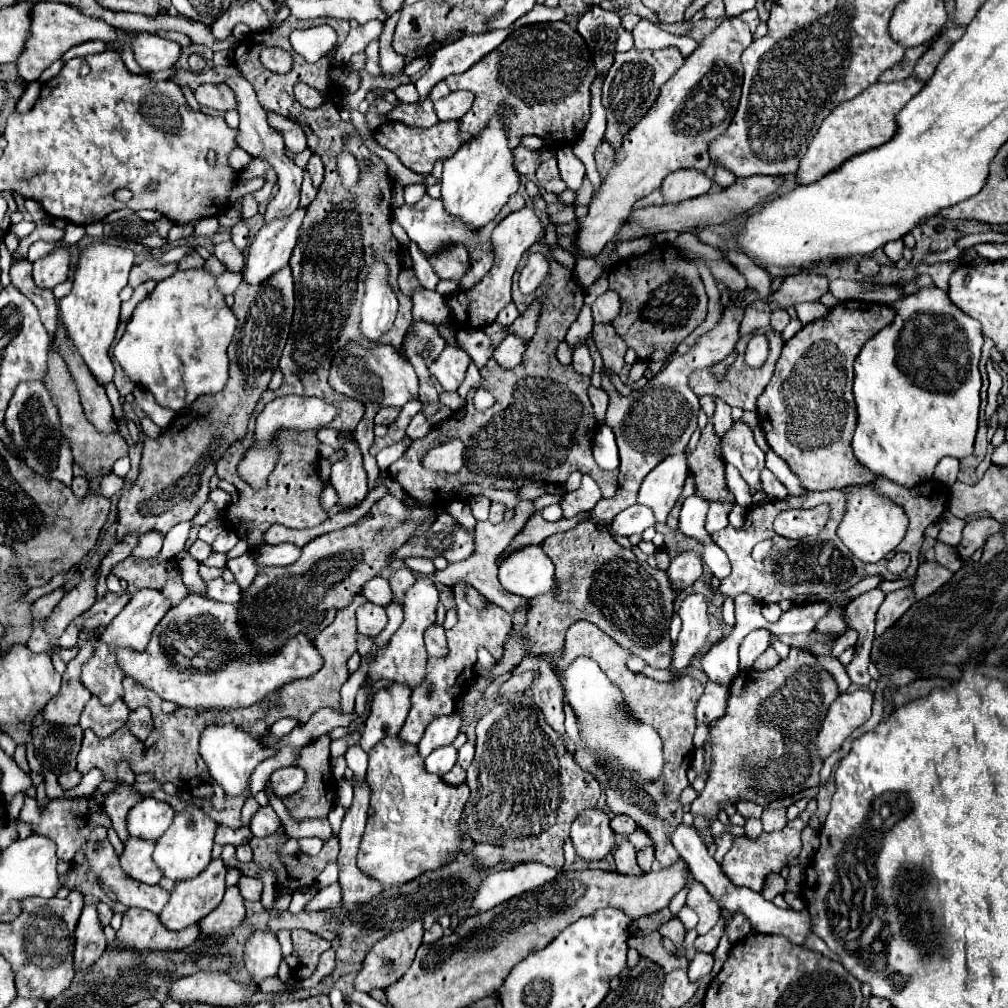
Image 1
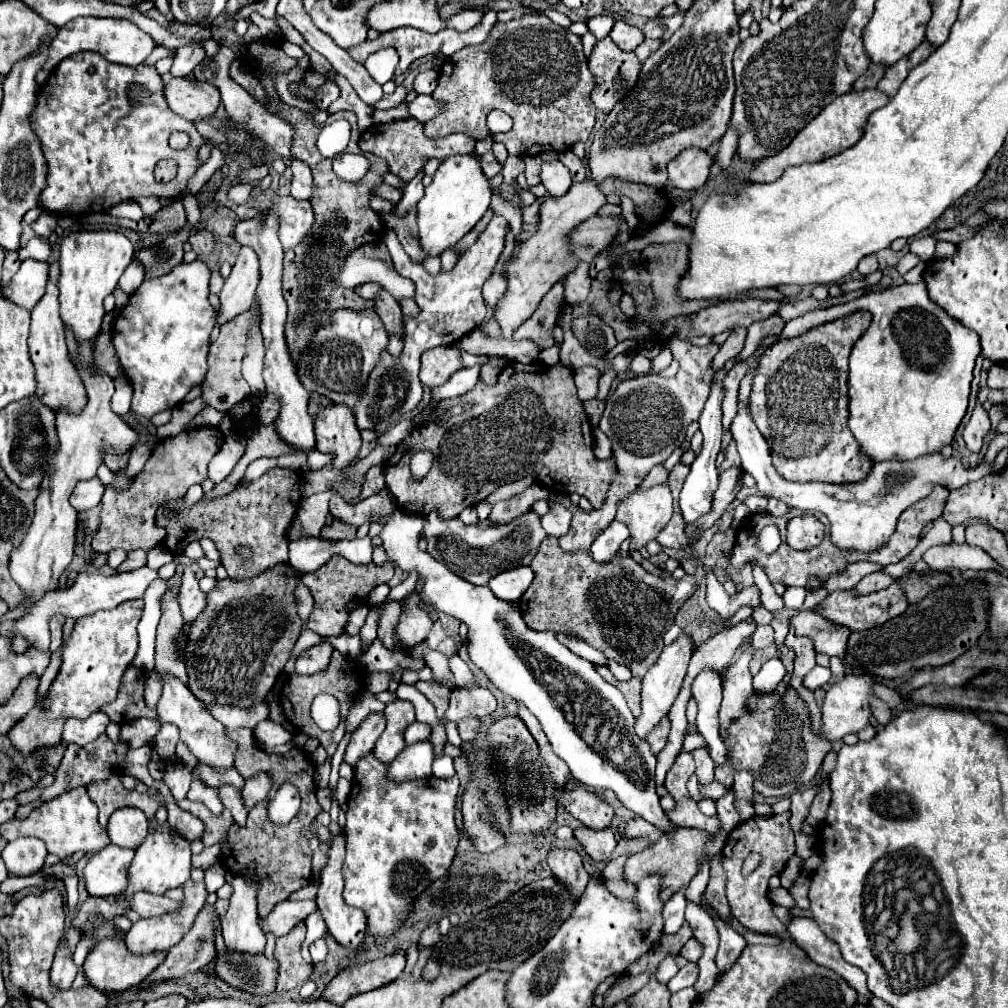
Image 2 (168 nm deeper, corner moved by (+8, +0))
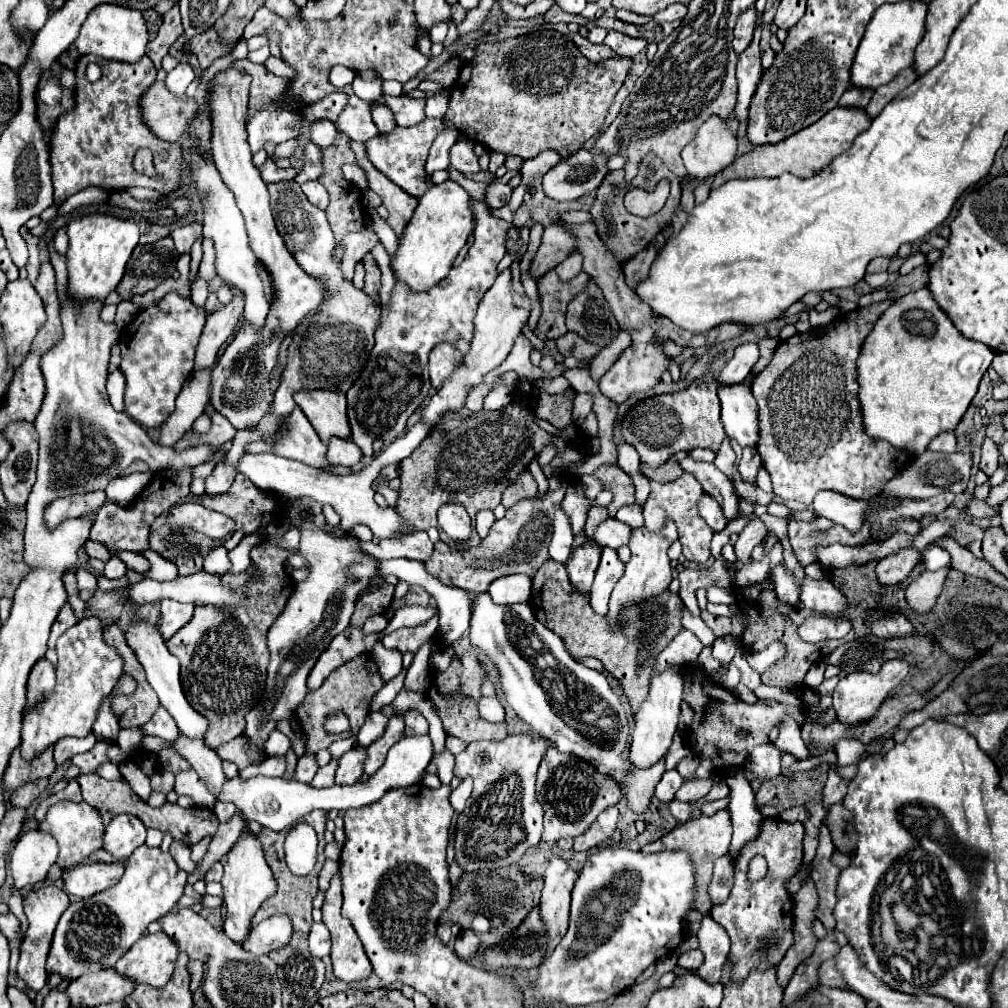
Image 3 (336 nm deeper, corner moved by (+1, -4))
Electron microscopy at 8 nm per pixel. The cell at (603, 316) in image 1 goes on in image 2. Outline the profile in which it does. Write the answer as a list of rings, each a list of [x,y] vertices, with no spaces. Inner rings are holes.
[[[578,263],[578,267],[566,275],[566,301],[570,305],[578,305],[578,303],[584,303],[588,293],[590,293],[590,275],[588,275],[588,263]]]

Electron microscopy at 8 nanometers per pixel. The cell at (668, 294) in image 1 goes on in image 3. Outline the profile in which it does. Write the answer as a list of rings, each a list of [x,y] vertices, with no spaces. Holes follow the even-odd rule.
[[[551,269],[537,281],[537,291],[541,299],[541,317],[535,327],[535,335],[539,339],[555,339],[565,335],[565,309],[567,303],[577,295],[581,289],[585,289],[585,283],[589,281],[589,275],[581,271],[575,279],[563,283],[557,279],[555,271]]]

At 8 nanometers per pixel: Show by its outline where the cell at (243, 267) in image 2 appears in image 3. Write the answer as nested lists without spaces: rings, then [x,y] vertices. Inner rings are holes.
[[[237,291],[229,305],[223,305],[219,311],[207,317],[207,323],[197,343],[193,371],[211,369],[215,365],[219,347],[237,331],[241,315],[243,315],[243,293]]]

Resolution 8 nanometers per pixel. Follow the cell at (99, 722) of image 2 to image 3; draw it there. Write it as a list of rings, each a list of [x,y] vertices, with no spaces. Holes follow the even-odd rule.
[[[87,735],[87,737],[81,737],[81,739],[77,739],[77,737],[61,739],[61,741],[55,743],[55,747],[53,747],[55,765],[61,767],[61,765],[67,763],[73,755],[85,753],[85,751],[89,751],[93,745],[95,745],[95,737],[93,737],[93,735]]]

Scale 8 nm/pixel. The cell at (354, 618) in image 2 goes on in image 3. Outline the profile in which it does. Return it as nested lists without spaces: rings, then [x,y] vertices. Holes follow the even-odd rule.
[[[373,615],[371,619],[367,619],[367,623],[363,625],[363,631],[365,633],[377,633],[377,631],[383,631],[387,627],[389,619],[385,615]]]

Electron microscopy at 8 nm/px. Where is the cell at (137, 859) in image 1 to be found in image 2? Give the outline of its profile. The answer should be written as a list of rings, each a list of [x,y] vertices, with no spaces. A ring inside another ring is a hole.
[[[110,843],[102,851],[94,853],[84,867],[86,891],[90,895],[118,895],[128,887],[128,867],[132,863],[134,849],[116,847]]]

